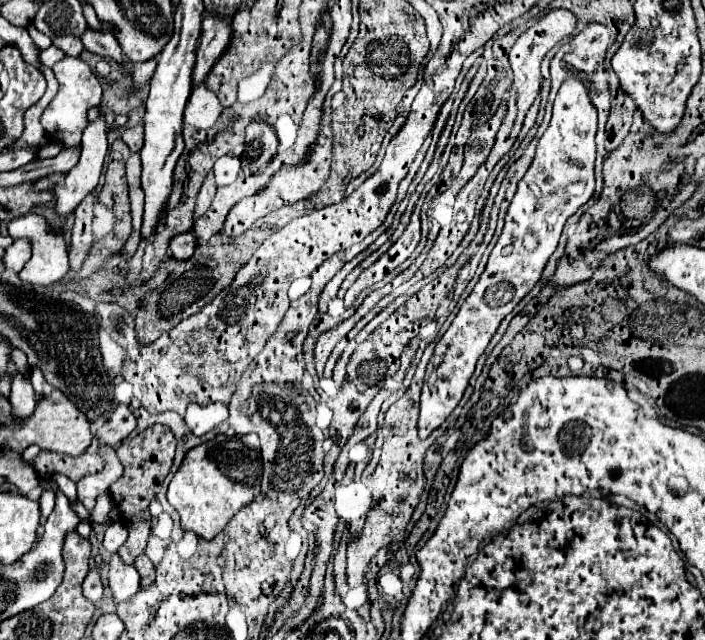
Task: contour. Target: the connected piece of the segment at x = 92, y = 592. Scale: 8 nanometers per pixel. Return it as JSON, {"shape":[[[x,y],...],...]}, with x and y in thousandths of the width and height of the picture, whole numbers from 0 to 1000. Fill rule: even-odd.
{"shape":[[[135,886],[123,895],[123,902],[121,902],[121,908],[118,908],[118,930],[121,930],[129,942],[135,942],[135,939],[140,939],[140,936],[146,933],[143,902],[140,902],[140,895],[138,895]]]}

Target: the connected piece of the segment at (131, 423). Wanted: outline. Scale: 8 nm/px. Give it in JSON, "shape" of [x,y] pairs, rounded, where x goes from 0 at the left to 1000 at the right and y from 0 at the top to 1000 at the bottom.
{"shape":[[[169,633],[155,658],[149,658],[138,673],[135,673],[135,683],[143,695],[155,695],[155,698],[166,698],[189,670],[191,670],[194,658],[191,658],[191,648],[186,645],[186,639],[180,633]]]}

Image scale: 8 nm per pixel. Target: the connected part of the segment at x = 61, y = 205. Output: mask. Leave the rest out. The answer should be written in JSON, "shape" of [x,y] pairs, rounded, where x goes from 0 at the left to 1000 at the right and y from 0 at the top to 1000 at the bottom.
{"shape":[[[140,170],[138,189],[126,192],[126,198],[118,205],[118,223],[115,223],[115,245],[112,255],[92,270],[89,289],[78,289],[78,308],[81,308],[81,333],[92,336],[101,333],[126,302],[132,302],[140,289],[146,252],[152,242],[152,192],[146,186],[146,177]]]}

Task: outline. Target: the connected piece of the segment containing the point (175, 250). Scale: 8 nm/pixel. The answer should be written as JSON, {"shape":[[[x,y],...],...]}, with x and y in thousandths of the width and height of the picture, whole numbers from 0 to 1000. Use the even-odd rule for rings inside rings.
{"shape":[[[265,361],[265,364],[257,364],[257,367],[248,367],[243,377],[240,377],[240,392],[243,392],[243,402],[248,405],[268,405],[277,392],[277,370]]]}

